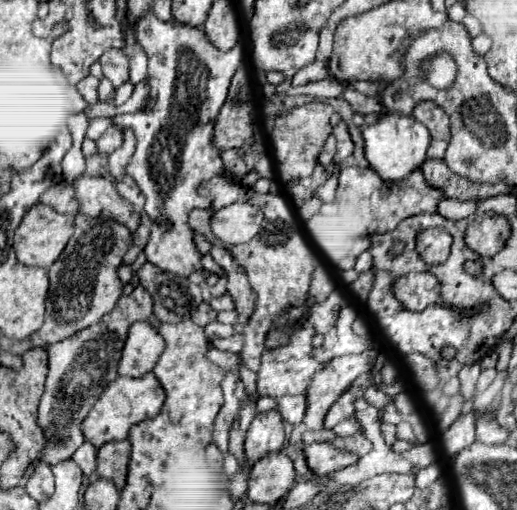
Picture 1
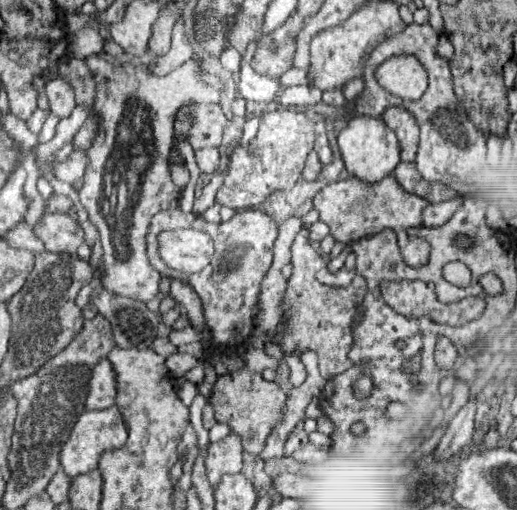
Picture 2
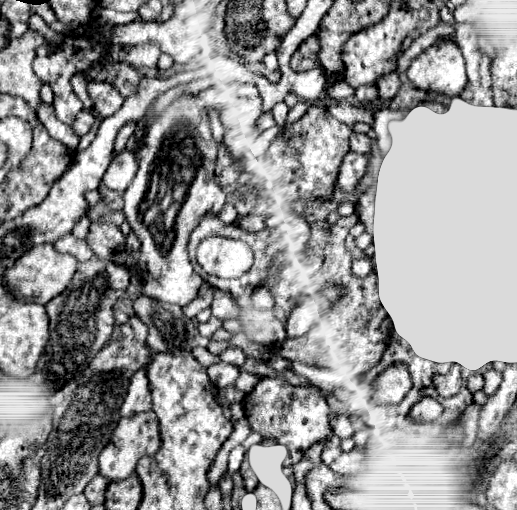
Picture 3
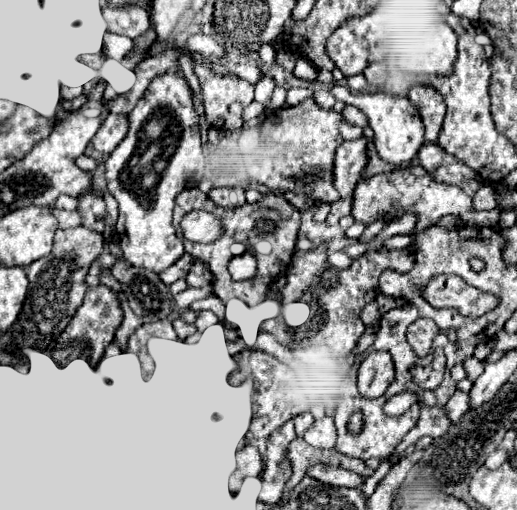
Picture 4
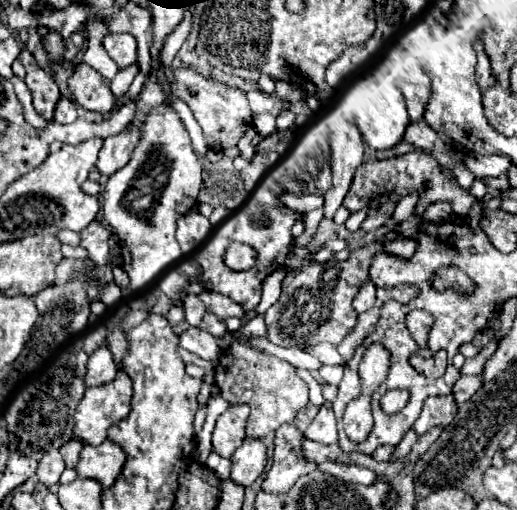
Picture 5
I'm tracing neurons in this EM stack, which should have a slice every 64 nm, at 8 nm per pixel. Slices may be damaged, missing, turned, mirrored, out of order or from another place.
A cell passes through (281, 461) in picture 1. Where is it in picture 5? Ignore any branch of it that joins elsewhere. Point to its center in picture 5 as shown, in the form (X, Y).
(250, 458)

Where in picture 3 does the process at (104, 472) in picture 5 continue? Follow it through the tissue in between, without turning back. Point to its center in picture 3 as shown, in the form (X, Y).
(124, 497)

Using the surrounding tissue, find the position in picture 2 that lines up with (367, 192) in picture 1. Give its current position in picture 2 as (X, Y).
(347, 201)

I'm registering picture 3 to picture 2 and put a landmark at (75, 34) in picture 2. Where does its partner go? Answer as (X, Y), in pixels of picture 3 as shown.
(122, 39)

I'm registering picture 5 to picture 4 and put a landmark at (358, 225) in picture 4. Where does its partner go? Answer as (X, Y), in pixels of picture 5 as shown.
(352, 217)

